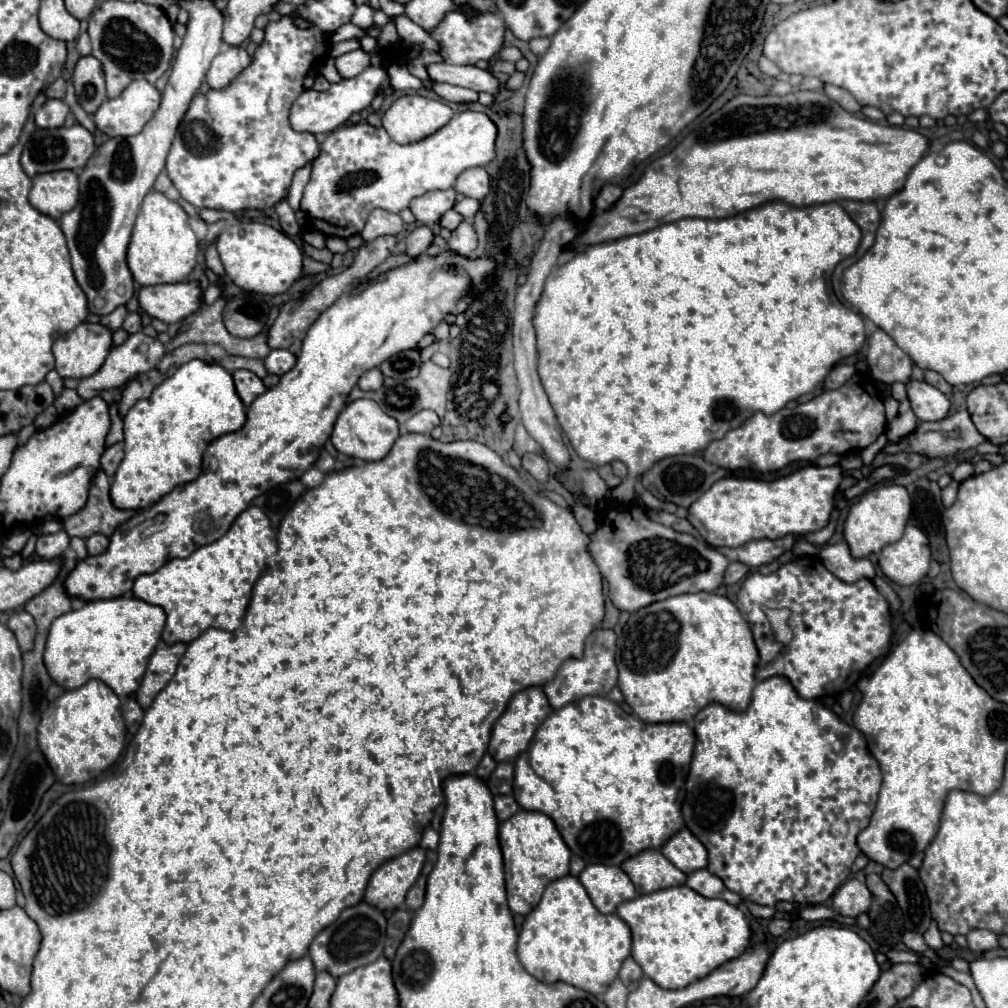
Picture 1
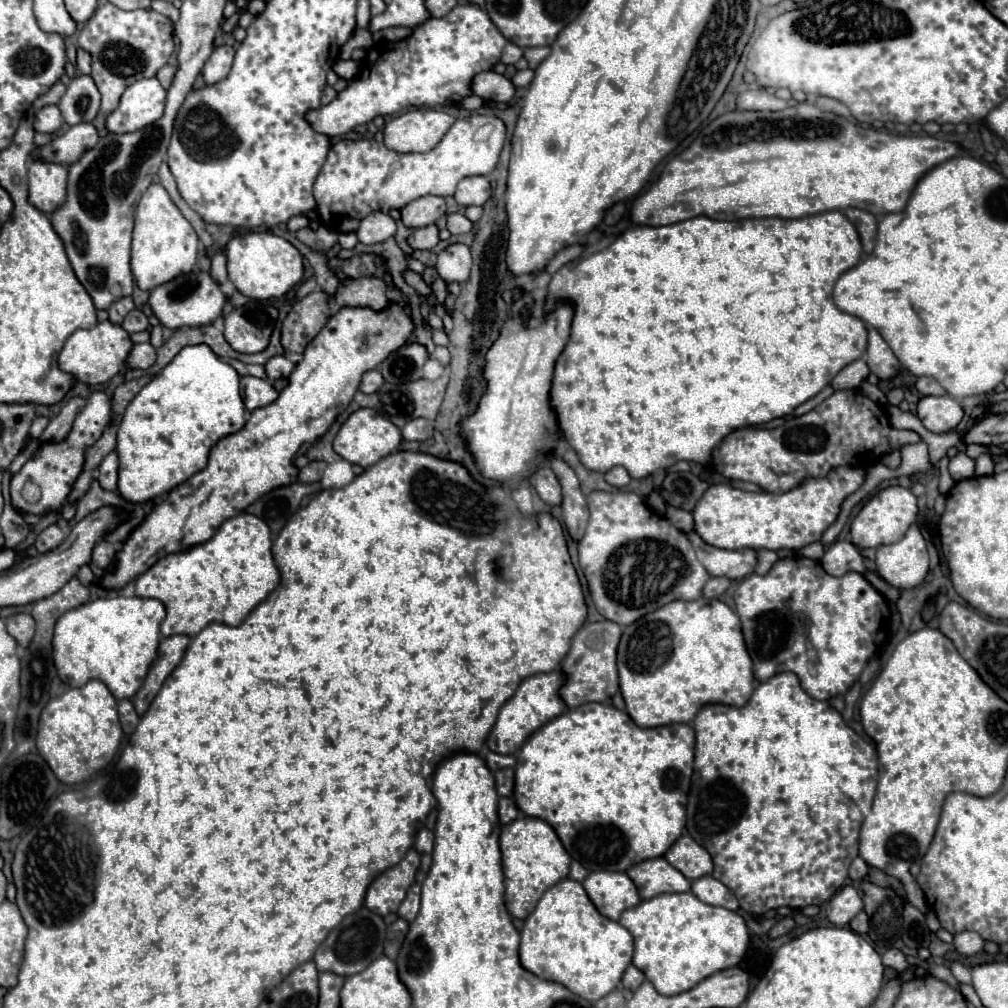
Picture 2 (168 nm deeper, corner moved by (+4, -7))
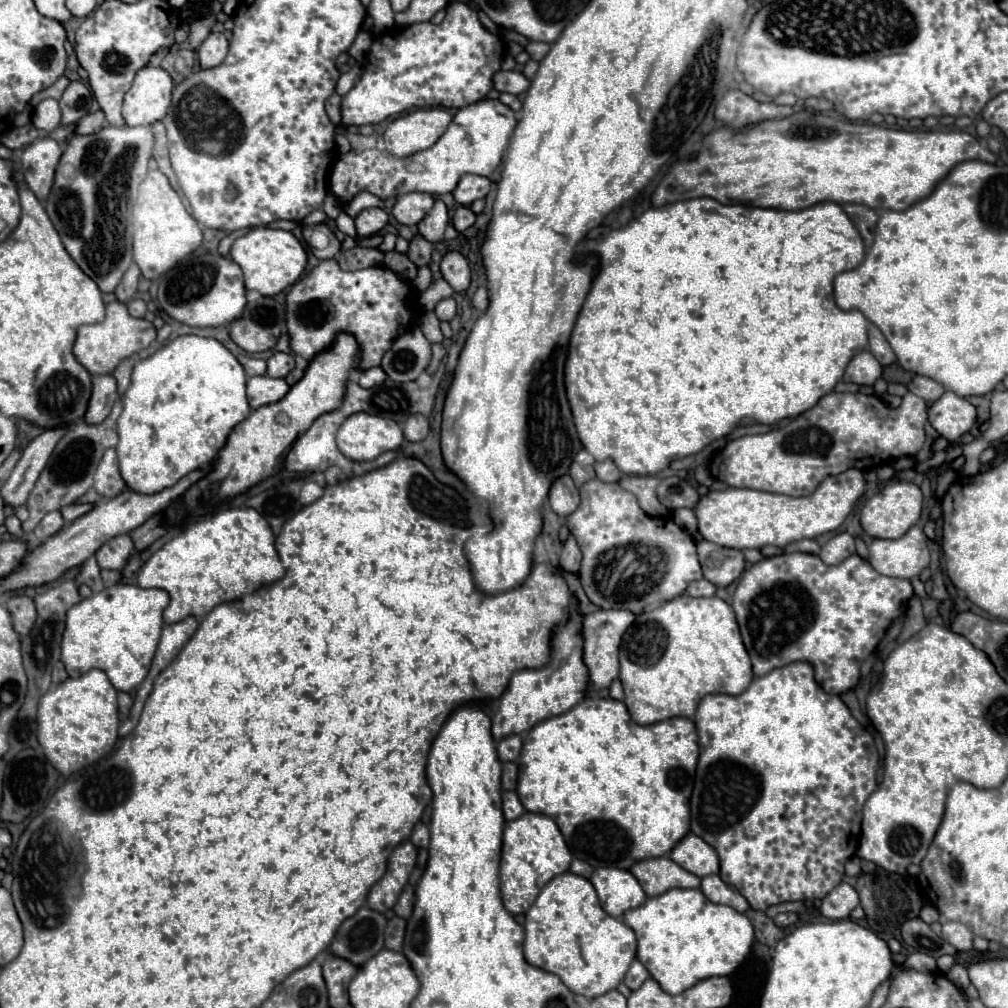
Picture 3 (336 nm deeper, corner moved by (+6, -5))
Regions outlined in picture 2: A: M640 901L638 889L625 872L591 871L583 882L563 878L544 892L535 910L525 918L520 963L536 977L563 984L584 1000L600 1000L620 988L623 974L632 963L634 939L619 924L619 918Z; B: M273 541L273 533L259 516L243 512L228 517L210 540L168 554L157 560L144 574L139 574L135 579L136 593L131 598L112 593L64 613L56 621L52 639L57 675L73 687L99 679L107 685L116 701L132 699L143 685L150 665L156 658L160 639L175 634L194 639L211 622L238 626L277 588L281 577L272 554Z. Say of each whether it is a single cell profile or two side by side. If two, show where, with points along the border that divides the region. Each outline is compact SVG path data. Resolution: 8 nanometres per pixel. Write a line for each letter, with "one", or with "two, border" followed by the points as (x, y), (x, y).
A: two, border (581, 882), (593, 905), (603, 915), (618, 921)
B: two, border (135, 595), (153, 597), (163, 605), (165, 615), (159, 626), (162, 637)

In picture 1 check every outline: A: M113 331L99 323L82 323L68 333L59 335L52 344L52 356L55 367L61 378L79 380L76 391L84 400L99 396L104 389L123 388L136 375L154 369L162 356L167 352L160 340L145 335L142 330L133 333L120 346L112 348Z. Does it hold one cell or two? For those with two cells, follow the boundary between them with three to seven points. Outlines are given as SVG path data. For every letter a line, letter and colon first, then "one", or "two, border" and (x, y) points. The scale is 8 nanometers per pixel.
A: two, border (111, 347), (101, 365), (94, 372), (78, 379)

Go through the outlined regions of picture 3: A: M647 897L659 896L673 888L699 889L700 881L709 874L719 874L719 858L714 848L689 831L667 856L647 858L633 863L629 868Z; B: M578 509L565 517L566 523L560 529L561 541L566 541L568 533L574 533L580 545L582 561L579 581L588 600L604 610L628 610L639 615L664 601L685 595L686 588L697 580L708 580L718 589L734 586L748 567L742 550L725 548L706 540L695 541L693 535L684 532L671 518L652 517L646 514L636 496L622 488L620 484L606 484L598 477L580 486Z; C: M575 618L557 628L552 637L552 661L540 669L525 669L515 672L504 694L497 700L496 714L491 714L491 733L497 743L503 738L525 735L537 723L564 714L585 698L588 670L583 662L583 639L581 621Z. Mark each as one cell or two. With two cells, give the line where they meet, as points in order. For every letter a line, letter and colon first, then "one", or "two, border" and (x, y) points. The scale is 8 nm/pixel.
A: two, border (668, 856), (685, 869), (701, 878)
B: two, border (697, 541), (696, 552), (703, 578)
C: one

